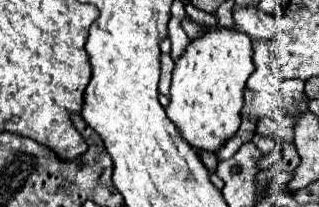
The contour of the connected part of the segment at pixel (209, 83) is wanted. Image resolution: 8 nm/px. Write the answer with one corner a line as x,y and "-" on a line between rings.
228,27
206,29
176,59
166,115
192,147
216,153
240,127
242,89
252,73
252,39
246,33

